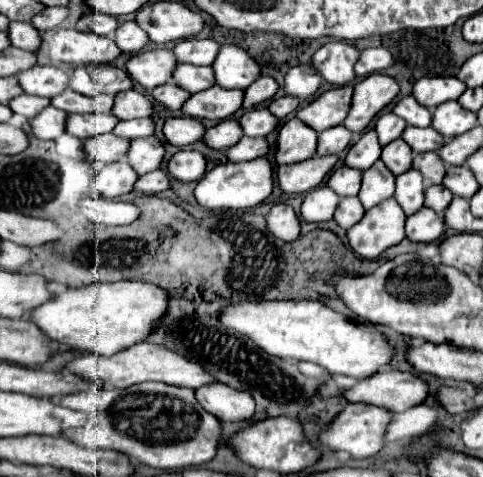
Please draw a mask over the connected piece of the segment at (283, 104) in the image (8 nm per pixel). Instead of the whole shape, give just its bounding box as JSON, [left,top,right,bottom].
[268,96,300,120]

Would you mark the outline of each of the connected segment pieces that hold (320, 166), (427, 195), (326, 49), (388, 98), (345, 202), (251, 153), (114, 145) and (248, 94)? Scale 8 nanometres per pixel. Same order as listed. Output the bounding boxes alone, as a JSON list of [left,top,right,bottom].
[[278,156,338,194],[424,184,454,214],[312,42,360,86],[342,74,400,132],[334,196,364,230],[226,136,268,162],[82,132,128,172],[244,76,278,110]]

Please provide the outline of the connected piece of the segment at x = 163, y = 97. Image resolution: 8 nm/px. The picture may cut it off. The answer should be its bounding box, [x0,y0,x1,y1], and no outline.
[150,82,190,110]

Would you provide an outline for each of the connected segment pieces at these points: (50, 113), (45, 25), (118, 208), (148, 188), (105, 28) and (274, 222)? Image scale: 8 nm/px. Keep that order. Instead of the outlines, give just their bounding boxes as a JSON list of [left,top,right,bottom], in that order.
[[30,106,66,140],[32,8,68,30],[82,198,138,224],[134,170,170,194],[76,12,118,36],[264,204,300,242]]

